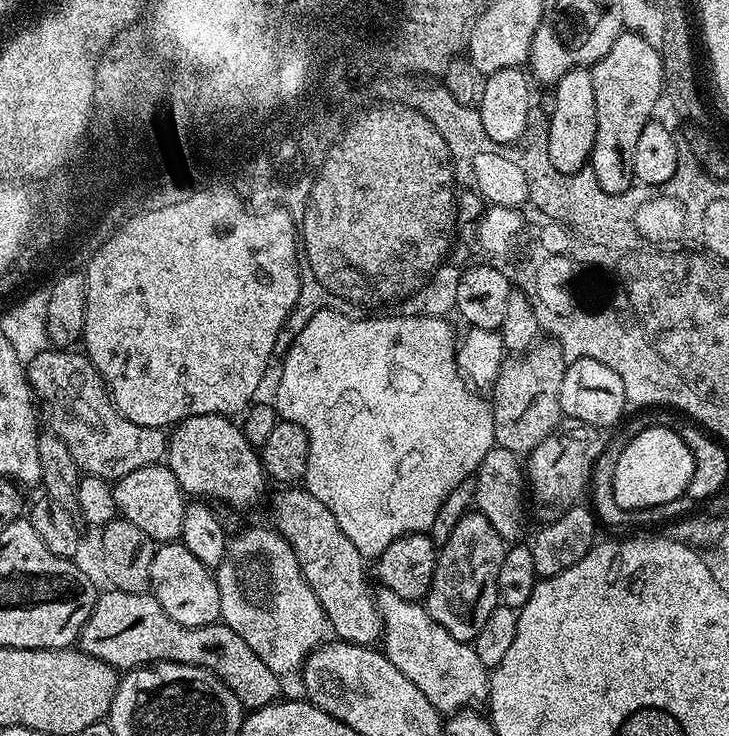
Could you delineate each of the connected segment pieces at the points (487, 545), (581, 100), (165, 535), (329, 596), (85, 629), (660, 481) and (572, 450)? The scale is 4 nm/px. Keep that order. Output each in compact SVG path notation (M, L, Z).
M477 510L467 512L454 526L454 534L439 549L432 585L426 597L430 618L455 640L475 641L478 630L495 610L498 594L498 569L506 551L506 541Z
M572 68L554 85L552 117L548 120L548 153L554 170L581 172L591 161L594 134L596 133L596 111L594 110L594 82L588 68Z
M167 463L151 464L142 466L142 470L134 470L126 474L121 480L112 484L114 490L114 502L116 503L117 513L123 519L134 522L138 530L143 530L145 534L150 534L150 538L157 542L176 542L182 534L182 518L186 507L186 494L178 486L178 478L169 470Z
M288 486L272 500L272 520L277 532L294 550L304 575L304 581L314 590L328 620L328 627L339 639L348 644L372 646L381 639L380 612L376 608L373 589L368 589L368 576L364 573L366 558L342 534L338 518L314 498L303 486Z
M101 591L96 597L96 605L90 618L82 626L78 647L80 651L106 662L117 670L131 670L145 664L174 662L205 668L212 672L238 698L240 707L255 710L275 704L281 699L281 677L242 638L230 625L223 622L191 628L174 622L166 610L148 592Z
M649 426L642 429L629 444L614 466L612 493L618 506L629 510L661 506L685 495L694 474L694 454L682 442L680 435L667 426Z
M576 424L574 430L576 430L576 433L574 433L573 436L560 436L561 434L553 434L551 436L547 436L546 439L544 439L542 442L538 442L538 446L536 447L536 449L532 452L529 452L526 457L526 488L527 491L530 493L531 503L533 500L533 502L536 503L538 507L540 507L540 516L542 518L541 521L549 522L551 520L556 520L557 518L559 518L559 516L563 515L565 511L567 511L581 499L579 498L579 496L582 495L583 492L585 495L586 489L589 487L590 456L588 460L588 451L591 450L592 444L590 441L584 440L584 435L589 435L590 429L587 424Z

